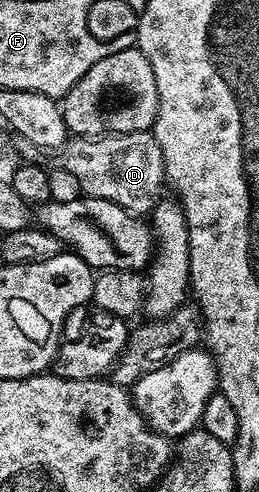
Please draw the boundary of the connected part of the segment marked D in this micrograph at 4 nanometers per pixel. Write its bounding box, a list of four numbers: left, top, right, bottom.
[62,130,164,216]

